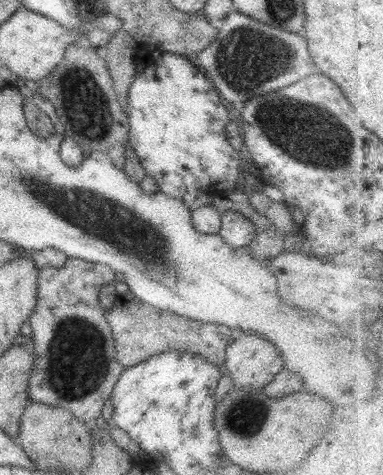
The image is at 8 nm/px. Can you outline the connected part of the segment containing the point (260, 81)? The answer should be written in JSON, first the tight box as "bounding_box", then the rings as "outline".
{"bounding_box":[192,11,315,107],"outline":[[[229,11],[215,26],[218,30],[213,42],[194,55],[192,60],[209,76],[213,88],[228,107],[289,86],[315,72],[305,40],[297,34],[281,32],[279,28],[267,26],[237,11]]]}

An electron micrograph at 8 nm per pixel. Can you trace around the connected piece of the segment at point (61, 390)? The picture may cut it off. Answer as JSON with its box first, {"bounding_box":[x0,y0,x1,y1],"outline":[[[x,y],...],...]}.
{"bounding_box":[28,258,122,424],"outline":[[[68,258],[62,268],[52,268],[38,259],[36,305],[28,323],[35,360],[28,378],[28,398],[32,403],[68,410],[79,422],[91,424],[101,414],[101,406],[110,398],[114,384],[122,373],[115,356],[112,331],[104,318],[104,308],[98,304],[97,294],[102,285],[114,282],[115,273],[101,263]]]}

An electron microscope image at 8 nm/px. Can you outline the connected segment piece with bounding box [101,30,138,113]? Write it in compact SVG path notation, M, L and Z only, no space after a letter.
M123 30L112 33L112 38L107 41L101 51L107 70L113 80L113 88L117 102L123 112L127 112L128 90L135 75L134 54L137 42Z

